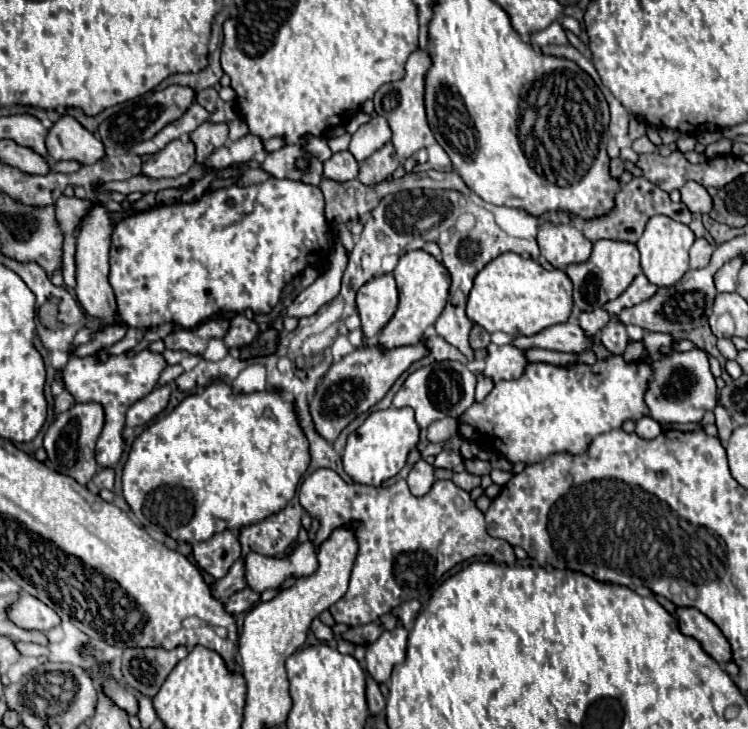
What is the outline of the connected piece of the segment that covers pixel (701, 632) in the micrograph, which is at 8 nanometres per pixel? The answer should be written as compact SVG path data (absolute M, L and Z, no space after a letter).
M678 608L678 624L680 624L680 632L696 638L702 644L702 648L718 664L732 662L732 650L730 650L728 640L722 634L722 630L718 630L718 626L714 622L710 622L710 618L706 618L700 610Z

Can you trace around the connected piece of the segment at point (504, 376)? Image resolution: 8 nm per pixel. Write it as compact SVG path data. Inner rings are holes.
M488 344L488 354L484 358L486 368L484 368L484 376L492 378L494 382L500 380L516 380L522 376L524 368L526 368L526 358L524 358L524 350L518 350L514 346L496 346L496 344Z

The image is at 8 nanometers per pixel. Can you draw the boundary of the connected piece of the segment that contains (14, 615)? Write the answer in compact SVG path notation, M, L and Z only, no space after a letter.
M22 592L20 598L10 606L10 618L16 626L22 626L26 630L48 632L60 624L60 616L50 606L26 592Z

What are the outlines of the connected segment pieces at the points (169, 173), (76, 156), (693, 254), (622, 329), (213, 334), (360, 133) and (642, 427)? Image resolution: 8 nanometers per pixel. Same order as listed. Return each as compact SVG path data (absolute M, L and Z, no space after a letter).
M172 140L164 150L152 154L144 166L142 174L150 178L176 178L186 174L190 166L196 164L196 148L192 140Z
M68 114L48 130L46 148L54 160L76 160L82 166L94 164L104 156L102 142Z
M698 238L690 248L690 269L700 269L708 266L712 252L714 252L714 248L704 238Z
M612 316L610 322L602 328L602 344L610 350L610 354L622 354L628 344L628 332L626 326L618 320L618 316Z
M208 320L196 328L180 328L180 330L174 330L172 334L168 334L164 338L164 344L166 348L170 350L186 350L188 354L198 354L202 356L208 342L212 338L222 338L228 330L228 322L226 320Z
M374 116L370 122L362 124L350 140L350 152L354 154L354 158L358 162L366 160L370 154L374 154L374 150L382 148L386 142L390 142L392 138L392 130L386 122L386 118L382 116Z
M644 416L644 418L640 418L640 420L636 422L636 434L638 434L640 438L652 440L652 438L656 438L660 432L662 432L662 426L660 426L654 418L650 418L650 416Z

